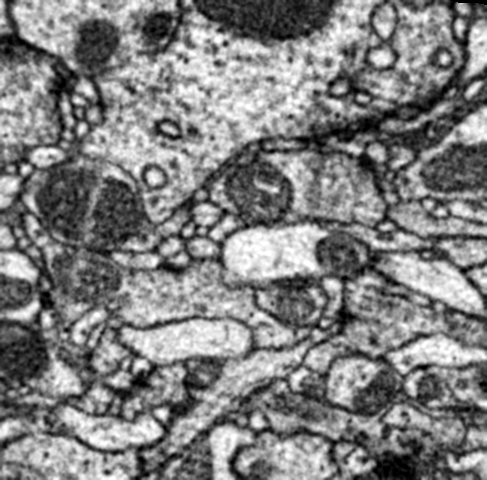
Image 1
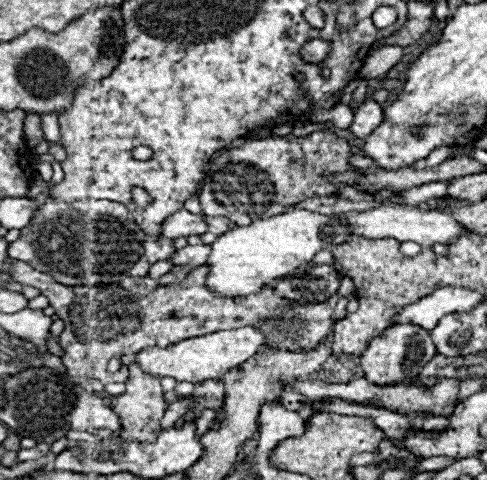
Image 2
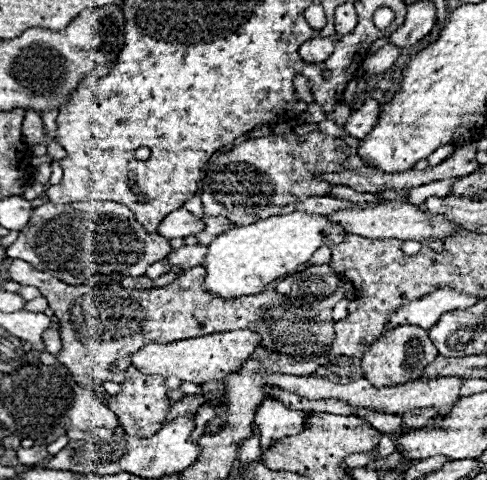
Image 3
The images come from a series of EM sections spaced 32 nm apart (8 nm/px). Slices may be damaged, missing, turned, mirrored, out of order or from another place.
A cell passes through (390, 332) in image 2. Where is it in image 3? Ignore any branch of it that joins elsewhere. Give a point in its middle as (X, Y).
(403, 353)

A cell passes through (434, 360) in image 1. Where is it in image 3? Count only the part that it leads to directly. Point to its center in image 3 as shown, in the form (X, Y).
(425, 312)

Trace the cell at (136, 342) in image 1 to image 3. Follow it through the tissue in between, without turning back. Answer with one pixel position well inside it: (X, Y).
(211, 358)

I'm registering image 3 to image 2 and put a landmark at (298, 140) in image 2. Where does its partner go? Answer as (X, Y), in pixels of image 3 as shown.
(298, 140)

